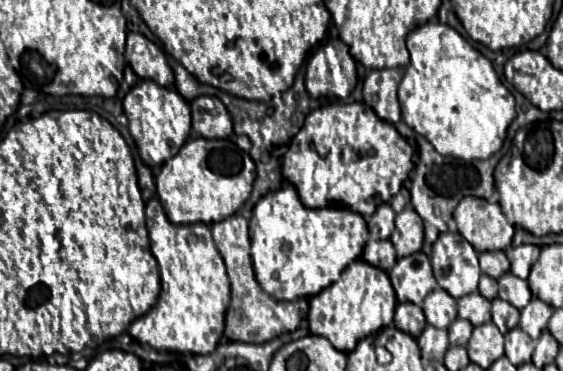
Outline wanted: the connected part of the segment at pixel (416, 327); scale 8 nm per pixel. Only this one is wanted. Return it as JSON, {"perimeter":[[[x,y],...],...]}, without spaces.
{"perimeter":[[[401,302],[395,308],[395,326],[407,334],[411,334],[413,338],[417,338],[423,332],[425,326],[425,314],[421,310],[421,306],[413,304],[413,302]]]}

